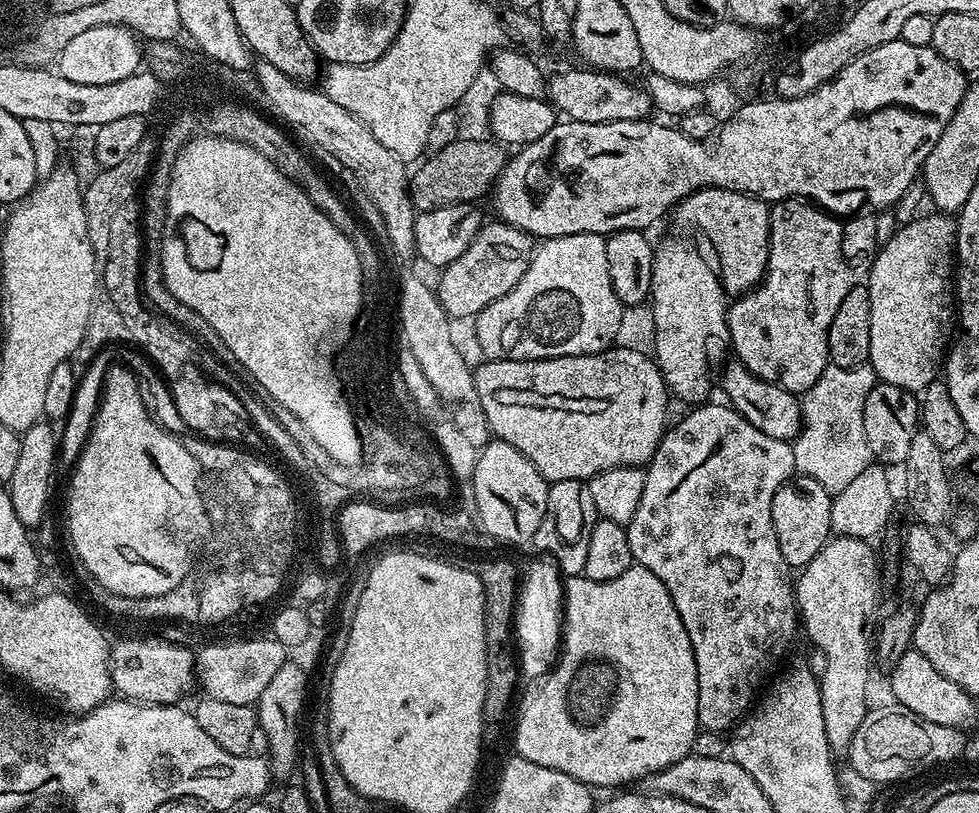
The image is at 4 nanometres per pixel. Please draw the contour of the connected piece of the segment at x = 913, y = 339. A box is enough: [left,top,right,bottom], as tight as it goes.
[868,214,957,394]

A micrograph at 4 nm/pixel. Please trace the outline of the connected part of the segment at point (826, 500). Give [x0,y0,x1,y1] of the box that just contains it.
[774,475,833,570]

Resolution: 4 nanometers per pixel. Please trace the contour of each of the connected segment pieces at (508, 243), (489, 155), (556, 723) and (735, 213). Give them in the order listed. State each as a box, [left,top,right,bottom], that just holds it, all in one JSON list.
[[438,222,534,317],[411,138,506,213],[515,563,698,790],[678,188,770,298]]

